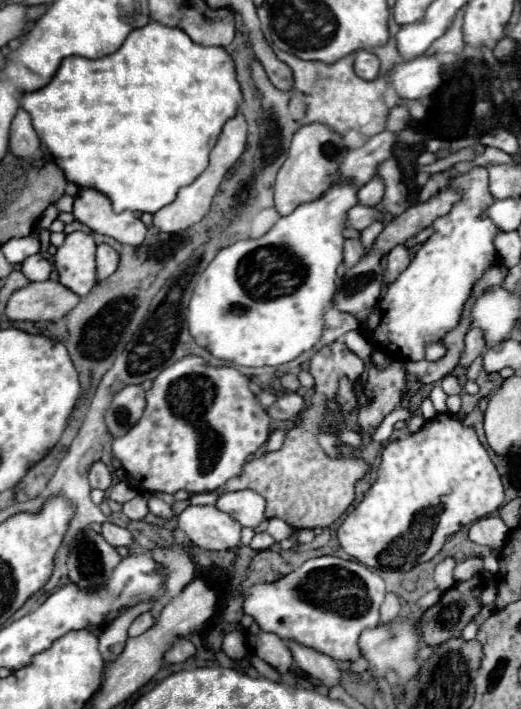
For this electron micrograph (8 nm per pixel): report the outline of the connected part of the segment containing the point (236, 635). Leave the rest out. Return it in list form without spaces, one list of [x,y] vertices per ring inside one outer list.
[[[237,630],[229,632],[225,638],[223,638],[223,652],[229,656],[229,658],[243,658],[247,656],[247,644],[245,644],[245,636]]]

